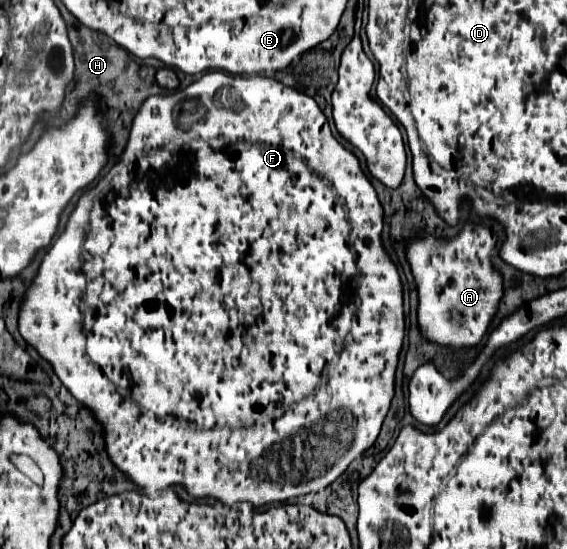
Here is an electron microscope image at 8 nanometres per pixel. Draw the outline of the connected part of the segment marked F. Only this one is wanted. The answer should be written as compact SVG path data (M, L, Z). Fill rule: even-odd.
M209 71L185 89L177 89L177 91L163 93L163 95L153 95L141 105L139 113L135 115L135 119L131 123L129 133L131 135L129 135L127 147L121 153L119 161L109 169L109 173L103 179L99 179L99 183L93 189L83 191L83 195L79 197L79 201L73 209L73 213L69 215L65 231L59 235L59 239L43 255L39 271L33 277L31 285L27 287L27 291L23 295L23 301L21 301L21 307L19 307L19 333L21 333L21 337L29 345L33 345L43 359L47 359L51 363L55 375L67 387L67 391L79 403L83 403L87 409L91 409L93 417L103 427L103 441L105 441L107 457L111 459L113 465L117 465L117 469L123 475L127 475L127 479L131 479L137 487L141 487L147 493L155 493L155 491L163 491L163 489L173 487L173 485L181 485L195 499L213 497L223 507L233 509L233 507L237 507L237 503L249 503L253 507L263 507L267 503L277 503L277 501L287 503L293 497L307 495L307 493L317 493L317 491L329 487L333 481L337 481L345 473L345 469L349 467L349 463L353 459L361 457L375 443L375 439L381 431L383 419L389 411L391 399L395 395L395 371L397 371L399 353L401 353L403 337L405 337L403 285L401 285L397 267L391 261L391 257L385 251L383 241L381 241L383 207L379 203L379 197L377 197L369 177L361 169L359 159L333 137L329 121L327 121L327 117L323 115L323 111L319 109L319 105L315 103L313 97L309 97L309 95L305 95L305 93L293 89L293 87L287 87L287 85L279 83L272 77L262 75L245 77L245 75L229 75L229 73L223 73L223 71ZM85 355L89 357L89 361L95 361L97 367L89 367L89 361L85 361ZM309 395L311 395L311 403L299 403L303 397L309 397Z

